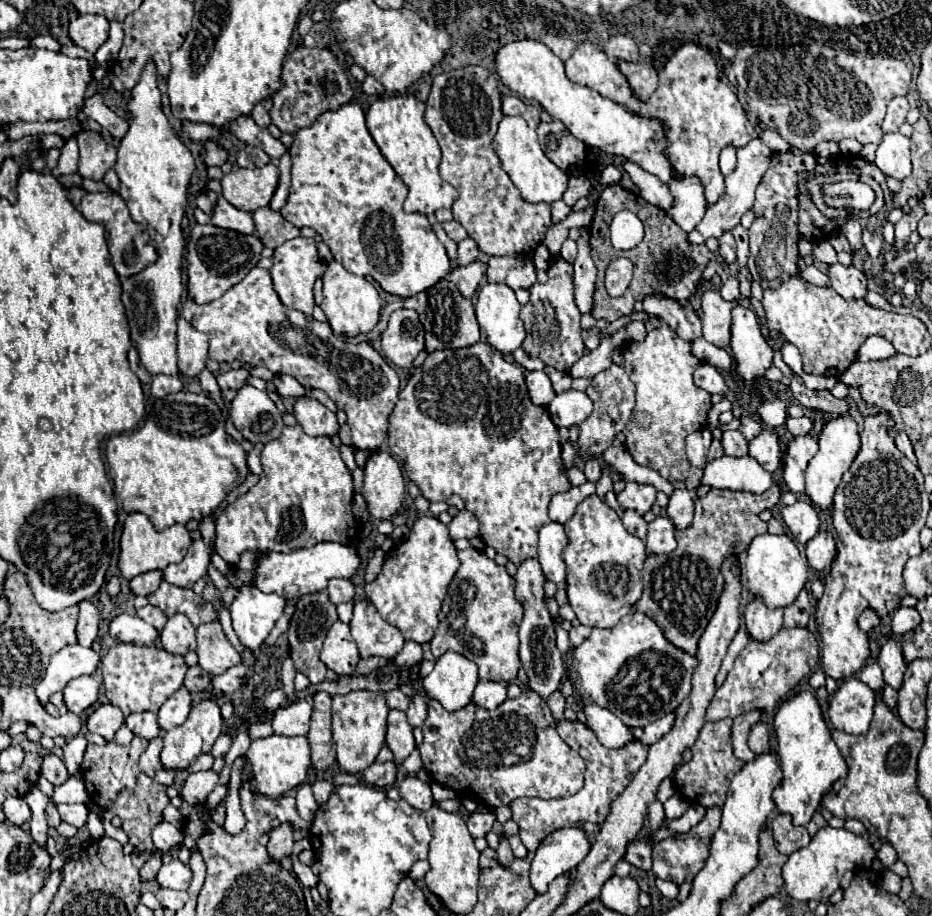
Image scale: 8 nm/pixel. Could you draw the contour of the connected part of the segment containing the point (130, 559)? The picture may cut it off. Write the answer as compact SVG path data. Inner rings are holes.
M133 512L127 516L127 520L123 524L119 570L127 580L131 580L143 572L149 572L149 570L165 570L169 564L183 560L189 546L191 546L191 536L185 526L173 524L173 526L165 528L163 532L157 532L145 514Z

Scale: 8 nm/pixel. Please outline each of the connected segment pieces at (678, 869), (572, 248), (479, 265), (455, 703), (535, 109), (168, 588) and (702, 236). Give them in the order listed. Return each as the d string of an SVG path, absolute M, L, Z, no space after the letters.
M711 806L711 808L707 808L705 818L695 828L691 828L691 832L679 836L679 838L667 838L667 840L657 842L653 848L653 874L659 876L661 880L671 880L675 884L691 882L699 874L703 864L707 862L709 840L719 828L719 816L721 816L721 806Z
M567 238L565 242L563 242L563 248L561 248L561 252L559 252L559 256L563 258L563 260L567 260L567 262L575 262L575 258L577 258L577 244L575 244L575 240L571 240L571 238Z
M473 262L469 266L457 266L449 276L451 276L451 280L455 280L455 286L459 288L461 296L473 298L485 270L487 270L487 266L483 262Z
M445 652L437 658L433 672L423 678L423 688L429 698L439 700L445 710L455 712L471 702L477 682L475 662L457 652Z
M527 104L527 110L523 112L523 118L527 120L527 124L531 128L537 128L539 124L539 114L541 114L541 108L537 104Z
M161 582L157 592L149 594L149 604L161 608L167 616L177 612L185 614L193 626L217 620L217 610L209 600L195 594L191 588L171 586L169 582Z
M753 140L747 146L737 150L737 168L733 170L733 174L725 176L723 196L713 206L707 208L703 220L687 234L689 244L705 244L707 238L719 238L723 232L733 230L739 224L741 216L753 208L755 188L757 188L759 180L763 178L763 172L767 172L767 168L769 168L769 160L771 160L769 156L771 156L771 150L761 140Z

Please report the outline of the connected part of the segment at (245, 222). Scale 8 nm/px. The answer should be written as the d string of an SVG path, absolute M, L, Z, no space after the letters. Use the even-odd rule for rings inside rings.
M211 180L207 184L213 192L217 192L217 204L213 208L213 214L211 214L211 224L219 226L219 228L229 228L229 230L235 230L235 232L241 232L241 234L253 234L255 232L255 226L253 226L253 220L251 220L251 214L245 212L245 210L239 210L235 206L231 206L223 194L221 194L221 184Z

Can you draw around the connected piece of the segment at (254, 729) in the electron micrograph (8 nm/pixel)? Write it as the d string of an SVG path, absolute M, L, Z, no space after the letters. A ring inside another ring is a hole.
M259 722L259 724L251 726L251 730L249 730L249 738L251 738L251 740L267 738L267 736L271 736L271 734L273 734L273 728L271 728L269 722Z

